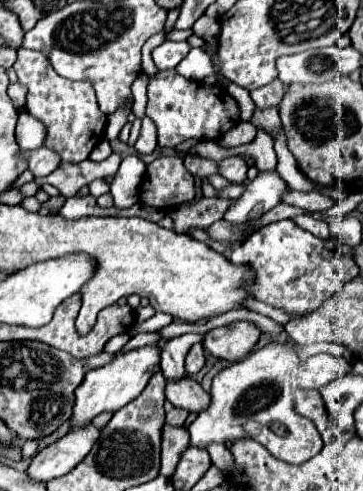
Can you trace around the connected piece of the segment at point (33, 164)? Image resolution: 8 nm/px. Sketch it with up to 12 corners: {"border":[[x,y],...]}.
{"border":[[51,149],[21,151],[27,169],[45,177],[57,169],[57,155]]}

